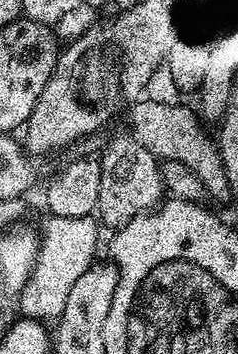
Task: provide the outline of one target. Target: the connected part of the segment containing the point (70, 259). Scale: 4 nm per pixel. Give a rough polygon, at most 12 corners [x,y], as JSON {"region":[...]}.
{"region":[[46,216],[21,292],[26,318],[56,322],[94,264],[92,216]]}

